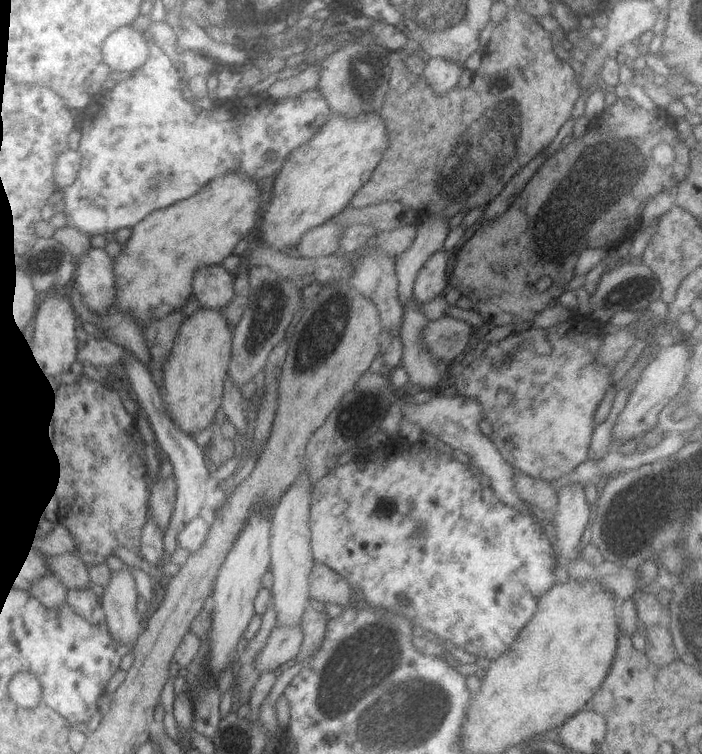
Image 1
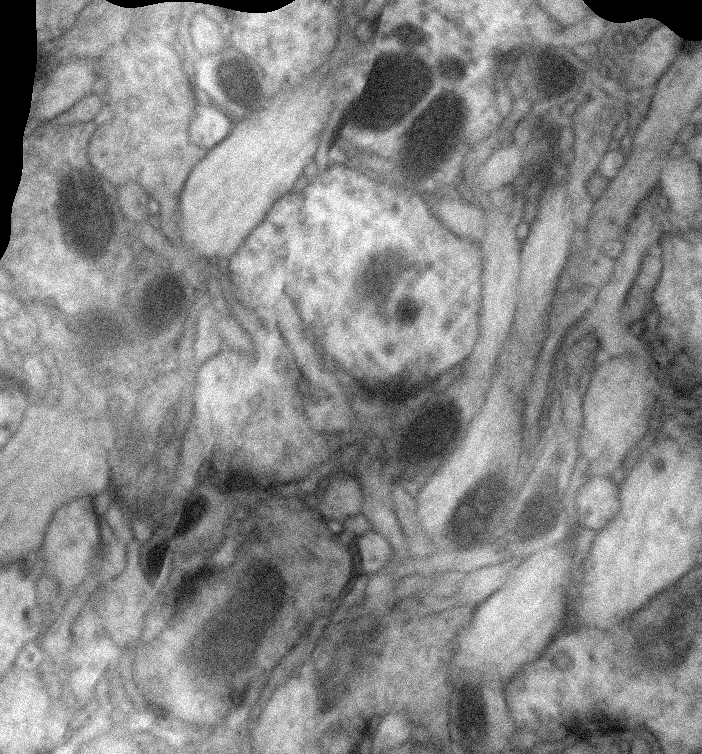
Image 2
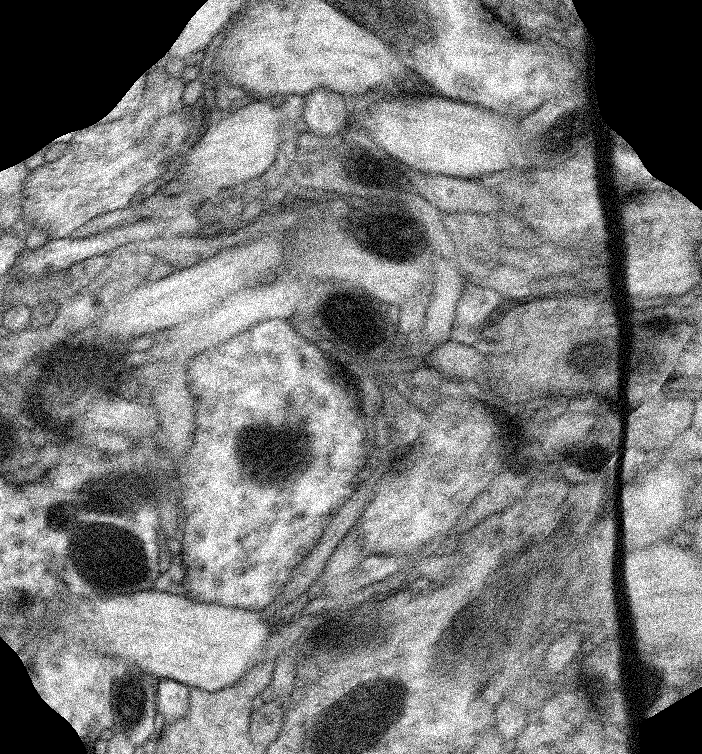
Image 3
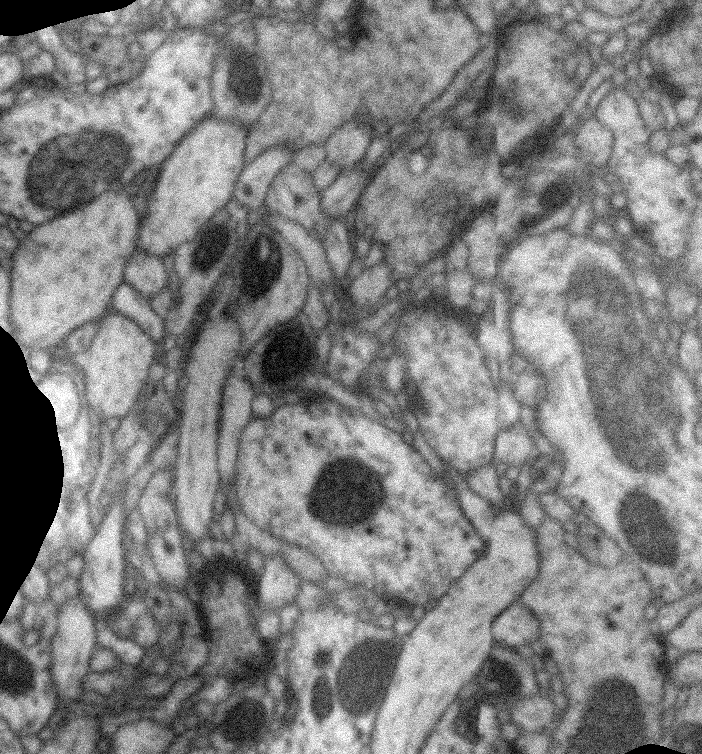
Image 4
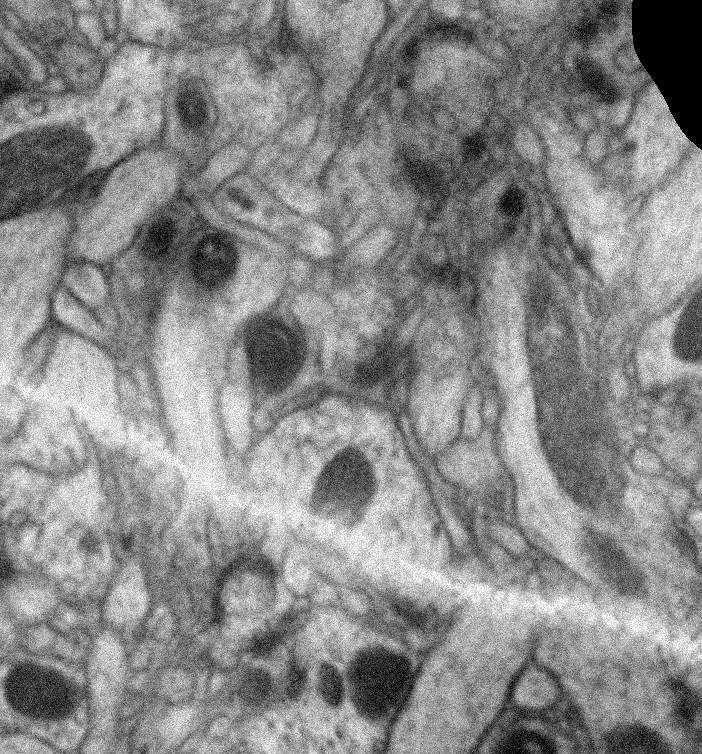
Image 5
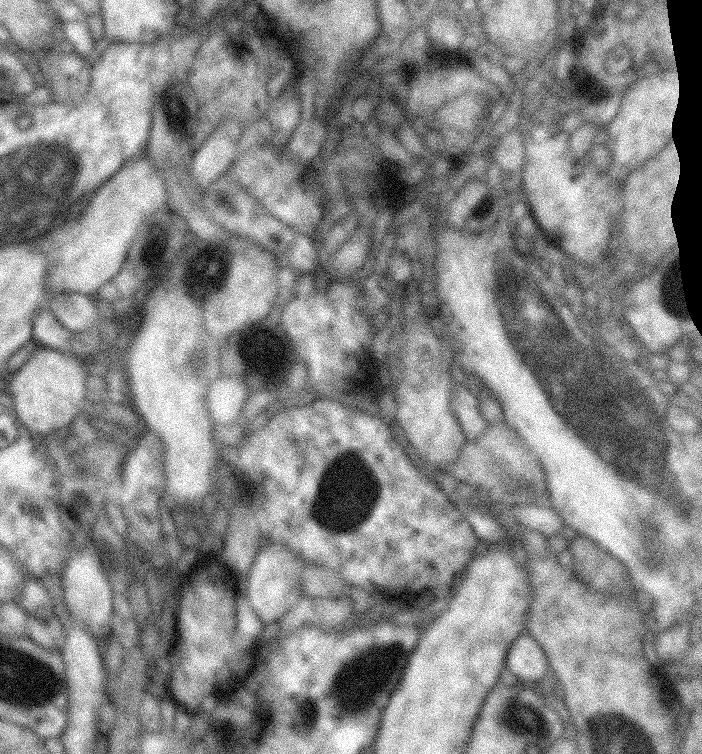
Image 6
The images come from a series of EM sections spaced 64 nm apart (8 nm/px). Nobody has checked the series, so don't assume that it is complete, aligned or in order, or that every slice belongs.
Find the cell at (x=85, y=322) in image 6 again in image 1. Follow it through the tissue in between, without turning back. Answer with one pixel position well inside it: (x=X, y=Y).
(x=212, y=287)

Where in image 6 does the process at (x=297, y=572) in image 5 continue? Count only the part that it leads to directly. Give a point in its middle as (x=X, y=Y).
(x=274, y=576)

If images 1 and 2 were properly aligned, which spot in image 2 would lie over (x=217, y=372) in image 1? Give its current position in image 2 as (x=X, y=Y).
(x=588, y=423)

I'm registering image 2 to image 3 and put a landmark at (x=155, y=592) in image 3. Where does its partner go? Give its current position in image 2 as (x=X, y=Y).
(x=308, y=163)

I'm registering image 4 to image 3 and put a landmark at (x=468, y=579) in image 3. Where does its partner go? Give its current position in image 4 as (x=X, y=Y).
(x=566, y=354)

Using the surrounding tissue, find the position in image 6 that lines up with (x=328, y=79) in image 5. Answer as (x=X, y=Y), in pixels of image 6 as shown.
(x=309, y=73)

